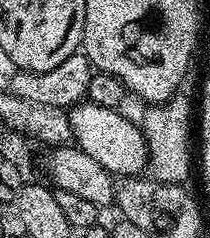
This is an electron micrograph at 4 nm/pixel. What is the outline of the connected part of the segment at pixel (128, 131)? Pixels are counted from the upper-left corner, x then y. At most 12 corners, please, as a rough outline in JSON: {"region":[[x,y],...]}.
{"region":[[118,109],[69,110],[73,144],[115,178],[148,165],[146,135]]}

